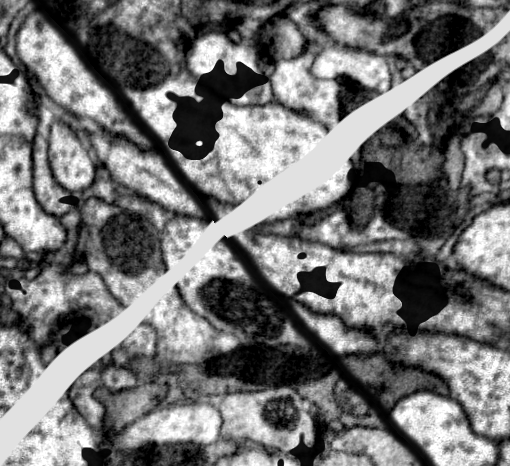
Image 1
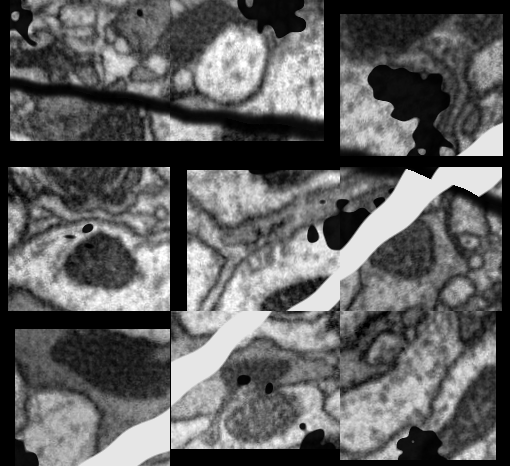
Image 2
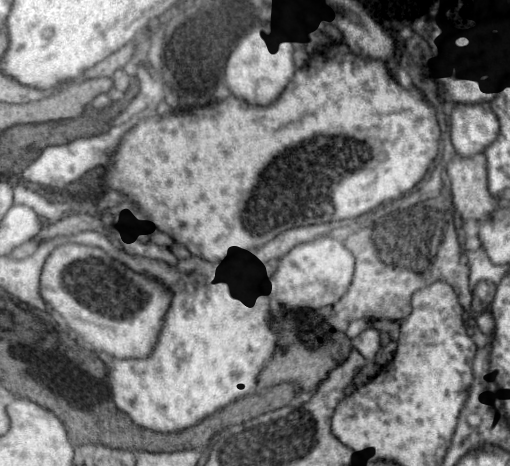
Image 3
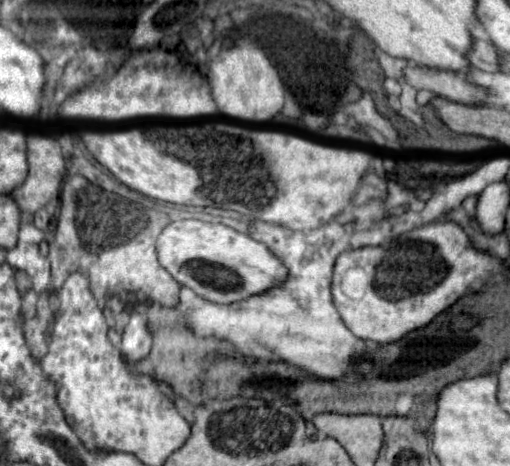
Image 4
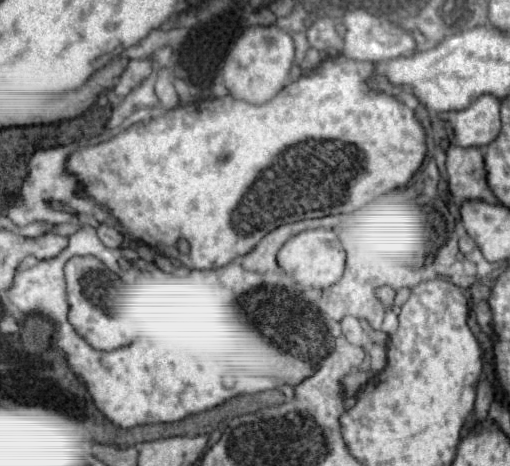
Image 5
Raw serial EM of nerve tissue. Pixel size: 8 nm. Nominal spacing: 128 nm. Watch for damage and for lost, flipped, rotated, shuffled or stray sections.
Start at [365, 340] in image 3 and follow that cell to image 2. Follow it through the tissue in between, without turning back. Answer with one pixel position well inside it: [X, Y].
[386, 348]

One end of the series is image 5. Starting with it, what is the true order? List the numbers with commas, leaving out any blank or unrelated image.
5, 3, 4, 2, 1

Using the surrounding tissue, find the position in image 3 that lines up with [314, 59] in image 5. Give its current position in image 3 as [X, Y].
[314, 61]

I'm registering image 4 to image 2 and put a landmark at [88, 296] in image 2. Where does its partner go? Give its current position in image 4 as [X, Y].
[419, 298]

